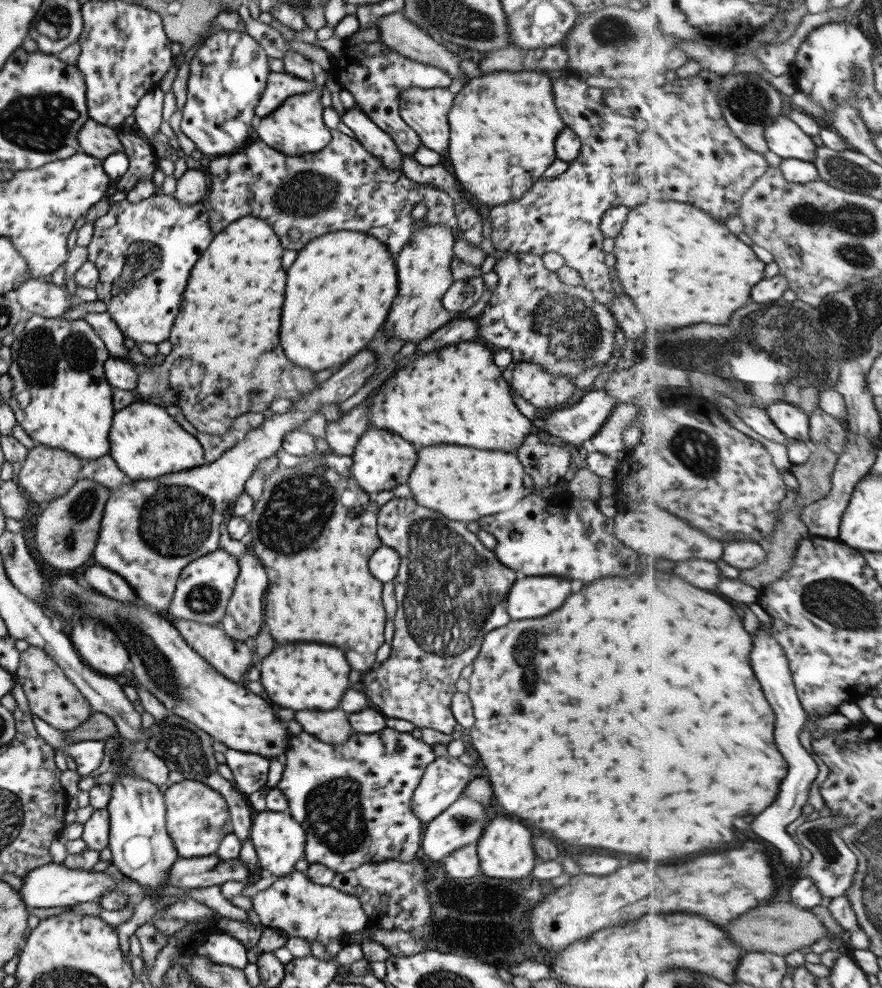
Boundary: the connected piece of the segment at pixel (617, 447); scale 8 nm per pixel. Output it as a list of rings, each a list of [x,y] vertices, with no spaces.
[[[631,403],[616,404],[599,427],[599,430],[589,439],[596,452],[605,455],[621,455],[626,449],[622,436],[623,431],[631,426],[638,413],[638,408]]]

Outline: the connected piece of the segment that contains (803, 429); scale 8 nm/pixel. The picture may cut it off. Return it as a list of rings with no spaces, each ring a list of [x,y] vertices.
[[[784,400],[767,407],[773,422],[790,438],[801,442],[810,442],[811,416],[801,407],[794,406]]]

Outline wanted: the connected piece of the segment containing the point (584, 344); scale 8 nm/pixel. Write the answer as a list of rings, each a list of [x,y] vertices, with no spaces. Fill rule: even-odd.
[[[515,253],[495,260],[492,271],[497,275],[497,284],[490,293],[487,307],[474,318],[479,324],[477,339],[493,350],[509,350],[515,362],[532,362],[542,366],[551,376],[575,378],[583,369],[603,365],[611,352],[616,350],[620,339],[619,328],[606,304],[597,302],[591,292],[578,284],[571,286],[559,282],[554,271],[547,270],[539,255]]]

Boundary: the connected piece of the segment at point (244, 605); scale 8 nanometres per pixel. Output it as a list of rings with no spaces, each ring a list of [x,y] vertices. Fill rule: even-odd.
[[[244,552],[238,561],[238,573],[234,582],[234,588],[231,596],[226,602],[224,617],[220,620],[218,626],[223,632],[232,639],[242,640],[251,644],[251,638],[257,634],[261,618],[263,618],[263,592],[267,588],[267,576],[263,566],[257,562],[257,557]]]

